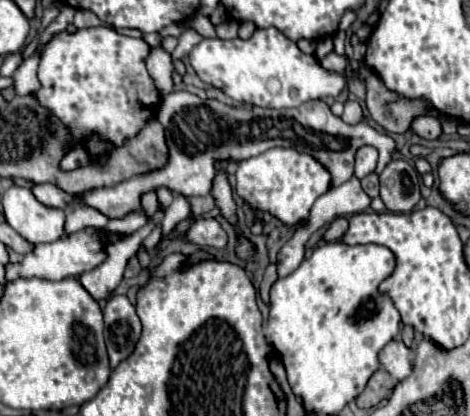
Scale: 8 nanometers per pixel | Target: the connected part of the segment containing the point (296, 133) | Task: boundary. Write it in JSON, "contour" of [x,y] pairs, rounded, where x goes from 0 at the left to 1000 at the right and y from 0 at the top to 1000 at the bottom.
{"contour":[[[370,219],[345,238],[349,276],[336,267],[336,291],[353,310],[353,339],[362,358],[362,382],[349,406],[311,416],[285,430],[272,430],[234,454],[200,454],[162,464],[162,474],[128,459],[115,445],[72,445],[72,474],[102,493],[102,498],[145,498],[157,483],[196,502],[209,502],[230,526],[260,526],[281,507],[302,502],[302,469],[315,459],[332,459],[353,450],[357,459],[383,464],[391,474],[409,469],[443,469],[455,430],[455,387],[464,382],[528,382],[553,373],[579,353],[617,353],[634,368],[664,373],[677,392],[685,392],[698,416],[706,421],[702,450],[719,450],[749,425],[749,392],[753,368],[762,353],[796,349],[809,368],[804,382],[804,416],[830,387],[838,363],[838,334],[821,320],[804,320],[783,296],[766,291],[762,300],[740,300],[723,281],[715,281],[689,243],[660,243],[643,248],[630,262],[600,262],[574,267],[557,257],[536,262],[498,262],[455,238],[426,238],[400,219]]]}

